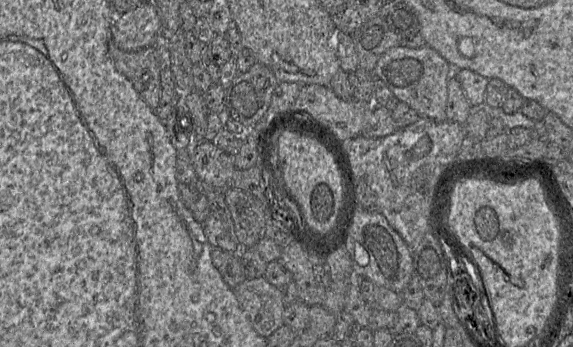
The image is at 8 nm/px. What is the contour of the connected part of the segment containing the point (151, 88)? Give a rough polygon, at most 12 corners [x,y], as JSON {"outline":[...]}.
{"outline":[[108,34],[110,60],[155,110],[160,59],[154,47],[121,51]]}

